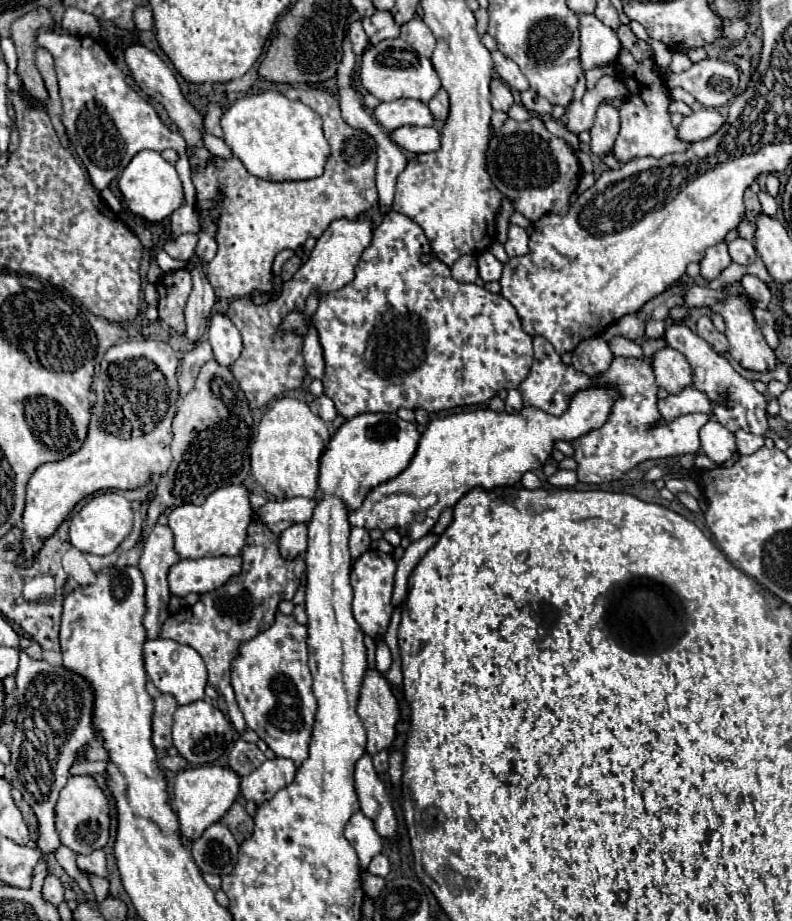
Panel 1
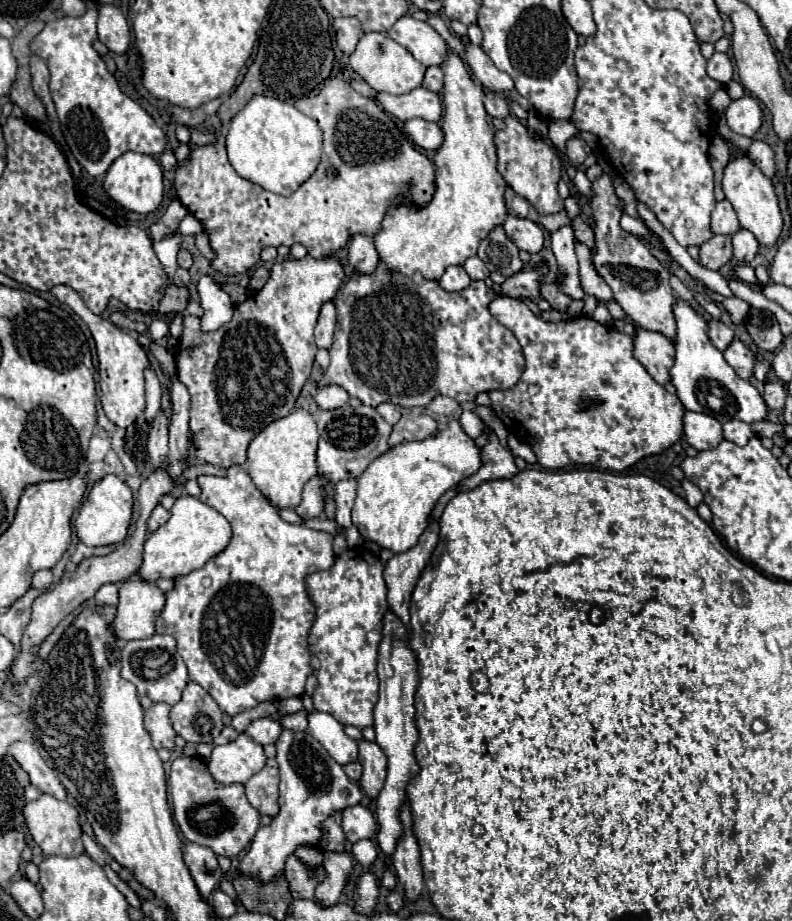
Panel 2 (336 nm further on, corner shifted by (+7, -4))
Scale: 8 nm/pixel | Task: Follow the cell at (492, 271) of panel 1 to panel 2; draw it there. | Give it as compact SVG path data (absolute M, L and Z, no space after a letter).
M470 257L466 263L464 263L464 269L466 273L470 275L470 279L486 279L490 275L488 267L478 259L478 257Z

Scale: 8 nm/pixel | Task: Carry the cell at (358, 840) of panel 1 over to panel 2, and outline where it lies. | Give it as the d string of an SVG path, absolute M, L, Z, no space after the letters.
M354 805L344 809L342 813L342 829L350 843L356 843L360 839L372 839L376 837L378 823L372 815L372 811L364 805Z

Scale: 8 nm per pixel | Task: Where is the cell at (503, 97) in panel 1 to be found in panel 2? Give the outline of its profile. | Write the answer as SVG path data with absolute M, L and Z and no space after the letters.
M492 91L486 93L486 97L484 97L484 107L486 107L486 111L488 111L490 117L500 117L500 119L504 119L506 115L510 115L508 101L506 101L502 95L492 93Z

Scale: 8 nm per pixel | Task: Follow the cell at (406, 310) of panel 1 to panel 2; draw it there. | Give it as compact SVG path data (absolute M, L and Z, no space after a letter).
M378 263L370 275L354 273L332 301L338 311L338 325L326 377L368 407L378 407L386 401L406 409L426 407L436 395L452 397L464 405L472 403L478 393L512 389L520 381L520 373L524 373L524 353L520 353L520 343L512 337L512 331L504 329L488 313L492 297L496 293L484 281L472 281L464 291L448 293L438 281L428 281L420 273L396 273L384 263Z

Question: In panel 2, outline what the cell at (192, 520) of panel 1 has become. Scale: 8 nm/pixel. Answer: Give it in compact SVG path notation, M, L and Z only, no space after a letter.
M182 495L174 501L168 523L146 539L144 563L138 575L144 581L158 581L162 577L164 579L182 577L192 569L200 569L200 565L216 557L216 553L222 553L228 547L230 539L232 539L232 529L228 521L220 513L216 513L216 509L204 505L200 499L192 495Z

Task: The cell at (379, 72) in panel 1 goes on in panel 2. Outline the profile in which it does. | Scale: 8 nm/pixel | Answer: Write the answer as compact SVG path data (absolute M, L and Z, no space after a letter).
M364 33L360 37L360 45L350 55L350 67L376 91L386 93L410 93L412 89L422 85L426 67L420 65L400 43L392 41L384 33Z

